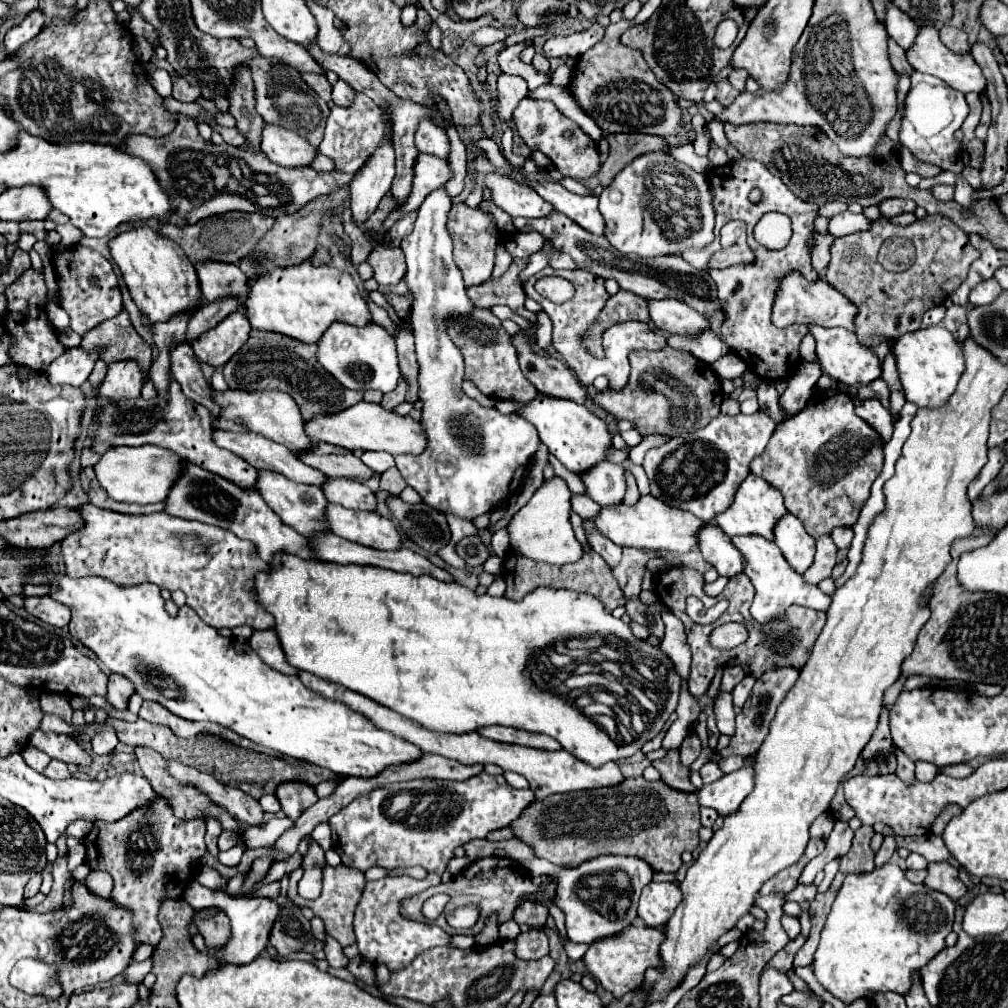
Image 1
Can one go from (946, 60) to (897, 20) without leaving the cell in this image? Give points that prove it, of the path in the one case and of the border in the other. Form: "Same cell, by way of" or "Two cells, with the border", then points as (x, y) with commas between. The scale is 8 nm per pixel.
Two cells, with the border (906, 50), (910, 50), (911, 46), (914, 46), (916, 37), (918, 36), (919, 30), (921, 29), (922, 25)

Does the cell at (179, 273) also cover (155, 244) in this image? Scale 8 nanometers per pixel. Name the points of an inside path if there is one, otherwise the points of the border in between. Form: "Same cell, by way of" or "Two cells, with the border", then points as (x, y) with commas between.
Same cell, by way of (170, 257)

